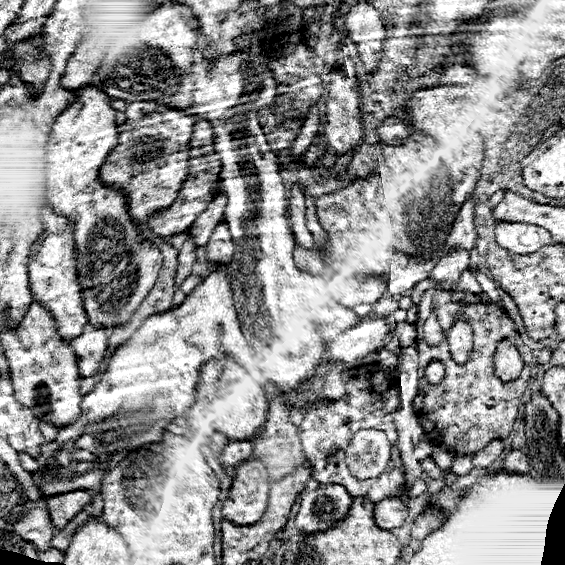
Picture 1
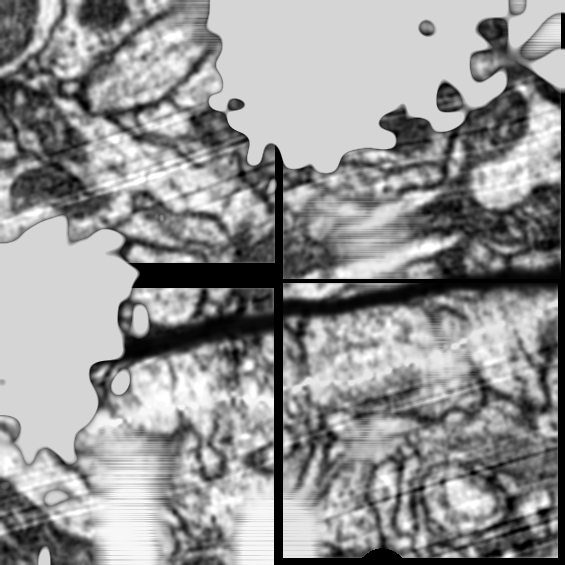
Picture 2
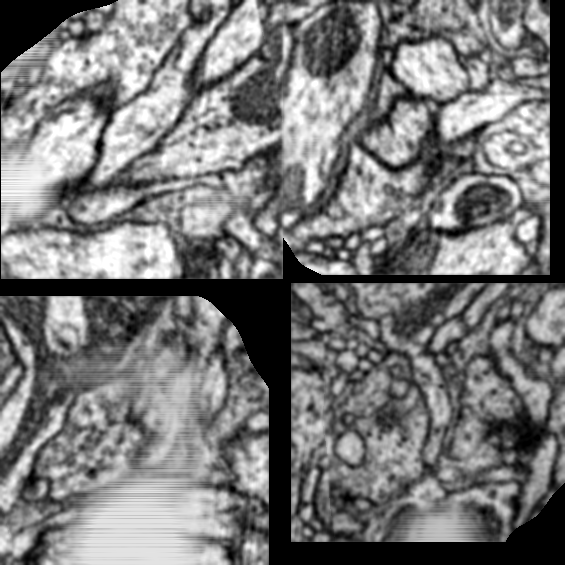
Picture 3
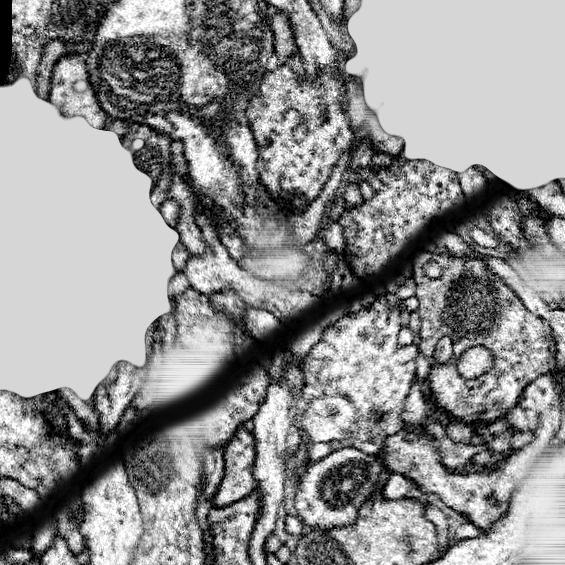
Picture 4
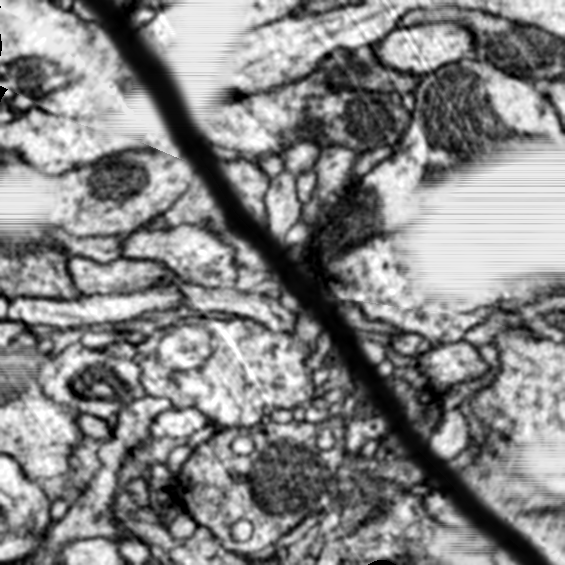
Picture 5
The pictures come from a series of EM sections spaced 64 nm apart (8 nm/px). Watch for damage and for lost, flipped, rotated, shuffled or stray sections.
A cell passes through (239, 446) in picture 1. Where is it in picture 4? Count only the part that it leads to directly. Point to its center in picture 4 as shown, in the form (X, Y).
(213, 463)

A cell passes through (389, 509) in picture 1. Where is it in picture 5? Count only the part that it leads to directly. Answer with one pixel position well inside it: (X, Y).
(95, 427)

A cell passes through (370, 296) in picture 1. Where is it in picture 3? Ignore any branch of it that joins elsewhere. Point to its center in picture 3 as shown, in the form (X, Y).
(539, 22)

